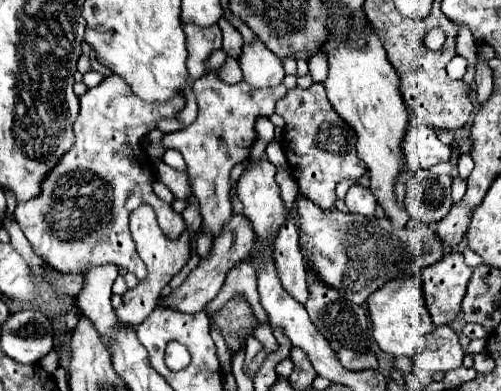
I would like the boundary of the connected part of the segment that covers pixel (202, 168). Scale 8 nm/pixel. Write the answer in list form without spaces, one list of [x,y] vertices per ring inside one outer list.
[[[209,71],[193,83],[193,93],[199,103],[199,115],[195,123],[183,127],[177,133],[167,133],[161,139],[163,149],[177,149],[185,163],[193,195],[201,205],[203,225],[199,235],[211,235],[213,239],[221,235],[227,219],[233,217],[229,191],[231,191],[231,169],[235,163],[243,163],[249,157],[251,145],[255,141],[255,121],[265,115],[275,113],[275,103],[287,93],[285,85],[255,89],[247,83],[227,85],[219,79],[219,71]]]

